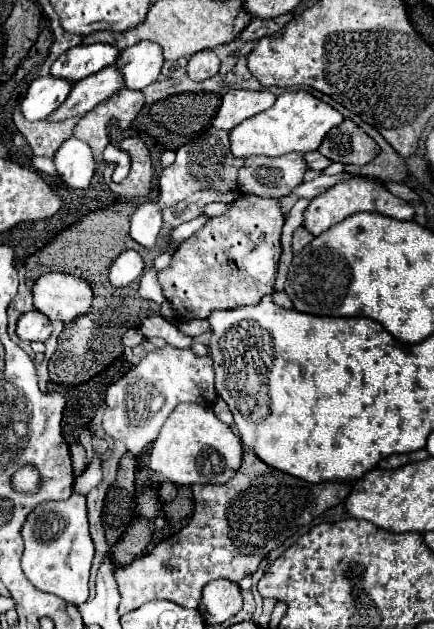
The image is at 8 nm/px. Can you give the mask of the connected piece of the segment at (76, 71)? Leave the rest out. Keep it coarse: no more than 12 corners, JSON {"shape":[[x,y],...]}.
{"shape":[[110,44],[76,46],[50,74],[78,82],[118,58]]}

